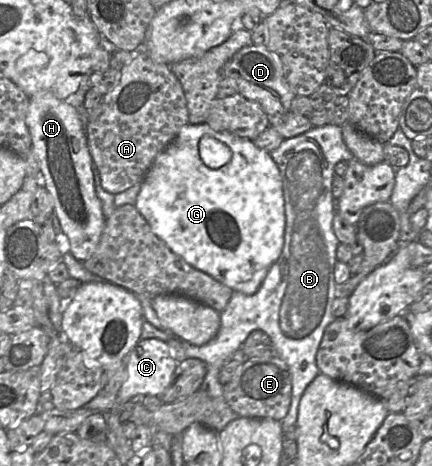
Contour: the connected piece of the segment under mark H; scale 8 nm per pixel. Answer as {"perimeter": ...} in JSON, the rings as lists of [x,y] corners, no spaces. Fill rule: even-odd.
{"perimeter":[[[35,94],[29,97],[26,125],[41,169],[41,182],[53,198],[53,213],[67,238],[65,250],[84,262],[99,244],[105,217],[95,190],[93,159],[81,115],[75,107],[51,94]]]}

